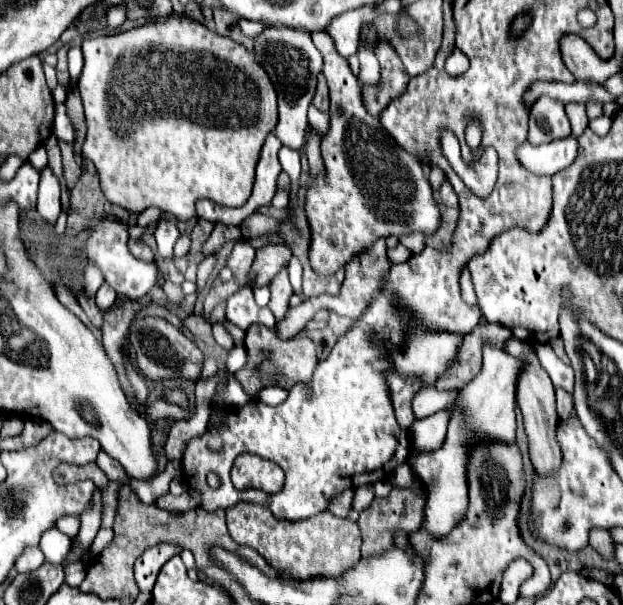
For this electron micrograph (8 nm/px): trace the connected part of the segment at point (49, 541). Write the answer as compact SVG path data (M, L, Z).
M49 528L41 536L39 546L45 554L45 562L61 564L65 560L65 556L69 554L69 550L71 550L71 538L67 534L63 534L61 530L57 530L57 528Z

